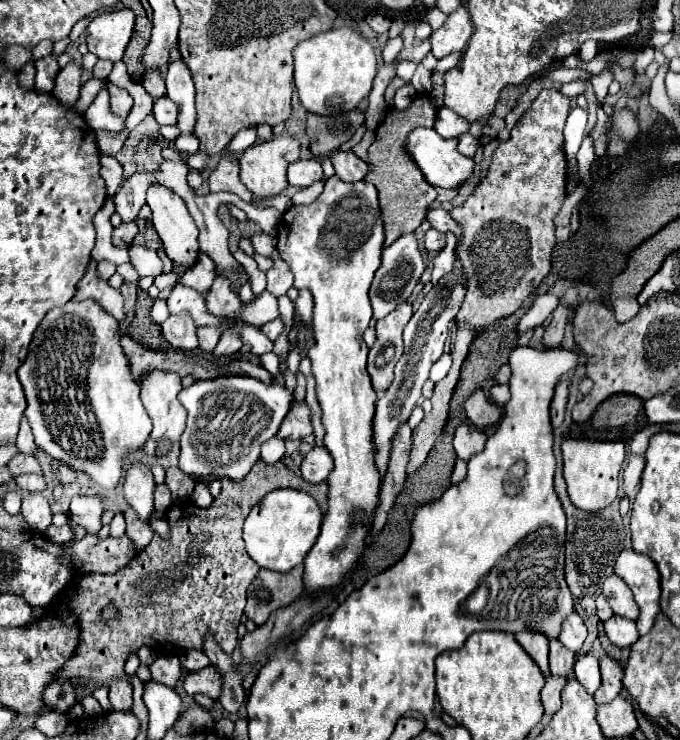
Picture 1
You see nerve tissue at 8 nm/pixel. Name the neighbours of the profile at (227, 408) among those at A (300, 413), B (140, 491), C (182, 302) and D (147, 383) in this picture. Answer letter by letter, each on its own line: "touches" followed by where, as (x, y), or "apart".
A: touches (284, 418)
B: apart
C: apart
D: touches (184, 411)

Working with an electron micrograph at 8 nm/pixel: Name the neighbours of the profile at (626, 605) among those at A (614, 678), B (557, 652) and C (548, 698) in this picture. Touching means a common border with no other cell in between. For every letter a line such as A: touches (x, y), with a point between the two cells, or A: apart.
A: apart
B: apart
C: apart

